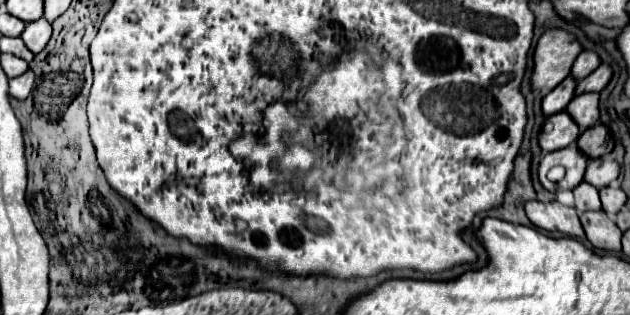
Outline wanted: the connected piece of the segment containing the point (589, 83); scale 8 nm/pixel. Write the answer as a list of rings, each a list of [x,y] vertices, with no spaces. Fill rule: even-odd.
[[[599,66],[595,72],[591,72],[587,78],[579,80],[575,86],[575,96],[585,94],[585,92],[601,92],[603,86],[611,78],[611,68],[609,66]]]

